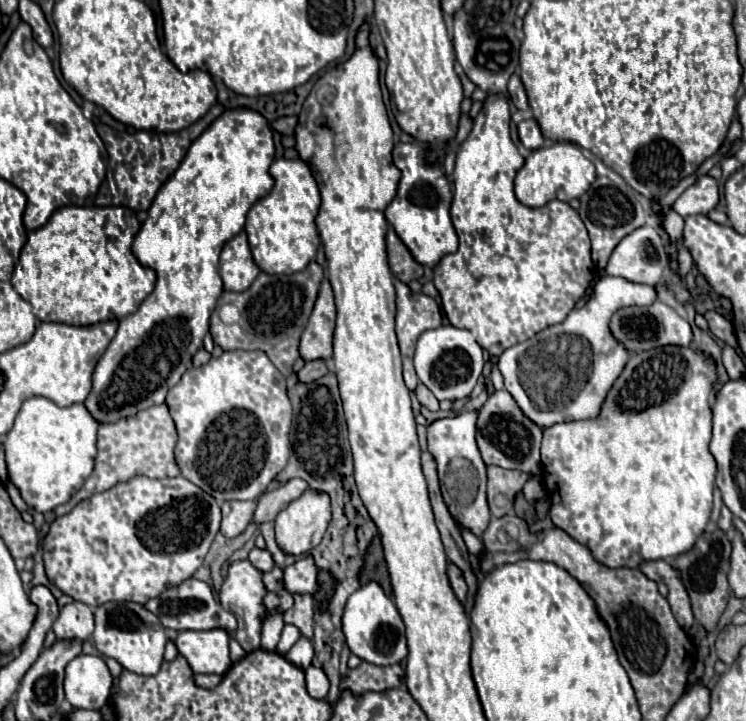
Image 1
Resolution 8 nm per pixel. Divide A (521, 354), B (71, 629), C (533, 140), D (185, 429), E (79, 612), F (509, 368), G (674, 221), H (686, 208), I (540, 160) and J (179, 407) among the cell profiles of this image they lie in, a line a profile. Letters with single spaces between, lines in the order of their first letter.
A F
B E
C
D J
G
H
I

